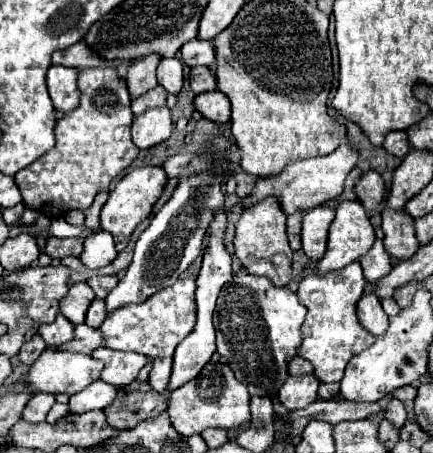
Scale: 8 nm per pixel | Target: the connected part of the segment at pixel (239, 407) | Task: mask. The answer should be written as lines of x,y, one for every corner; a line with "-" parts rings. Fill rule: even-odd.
205,364
205,368
197,374
197,378
189,380
181,388
171,392
167,414
171,424
183,436
199,434
205,428
235,428
251,420
249,414
249,398
247,386
241,384
227,364

